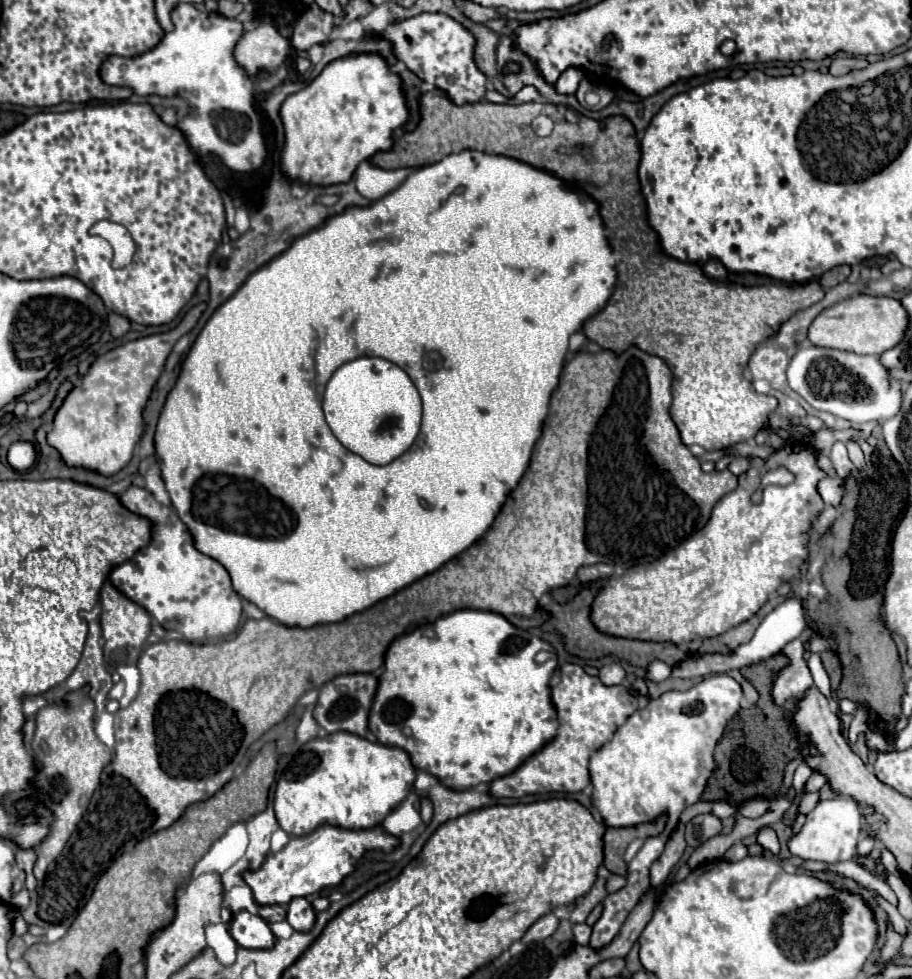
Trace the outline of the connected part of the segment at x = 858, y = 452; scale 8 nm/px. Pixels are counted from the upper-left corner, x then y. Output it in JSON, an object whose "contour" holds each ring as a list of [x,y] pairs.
{"contour":[[[848,441],[846,443],[846,447],[848,447],[848,455],[850,455],[850,461],[860,469],[860,467],[864,467],[864,453],[862,453],[862,449],[856,445],[856,443],[852,443],[852,441]]]}

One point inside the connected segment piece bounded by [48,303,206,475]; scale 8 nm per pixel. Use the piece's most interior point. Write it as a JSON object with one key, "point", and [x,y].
{"point":[97,427]}

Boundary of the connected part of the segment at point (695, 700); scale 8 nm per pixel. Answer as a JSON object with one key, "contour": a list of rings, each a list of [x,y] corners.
{"contour":[[[726,673],[704,677],[686,691],[668,691],[632,713],[614,737],[590,759],[590,777],[594,785],[592,801],[608,827],[632,827],[668,813],[666,829],[656,837],[648,837],[636,857],[628,863],[626,887],[604,899],[604,913],[594,925],[590,939],[594,949],[604,947],[614,939],[628,913],[650,887],[650,865],[664,851],[666,841],[678,825],[680,813],[700,799],[706,781],[716,767],[712,759],[714,747],[730,717],[738,713],[742,697],[740,683]]]}

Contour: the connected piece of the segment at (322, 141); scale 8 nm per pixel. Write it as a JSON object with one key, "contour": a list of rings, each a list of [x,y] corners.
{"contour":[[[352,53],[340,57],[324,67],[324,71],[302,91],[292,93],[282,109],[284,121],[284,151],[282,151],[282,171],[292,181],[304,181],[310,185],[334,185],[348,183],[356,171],[356,167],[370,159],[378,151],[386,151],[394,143],[394,131],[408,123],[408,107],[406,95],[402,89],[400,75],[392,73],[386,59],[378,53]]]}

